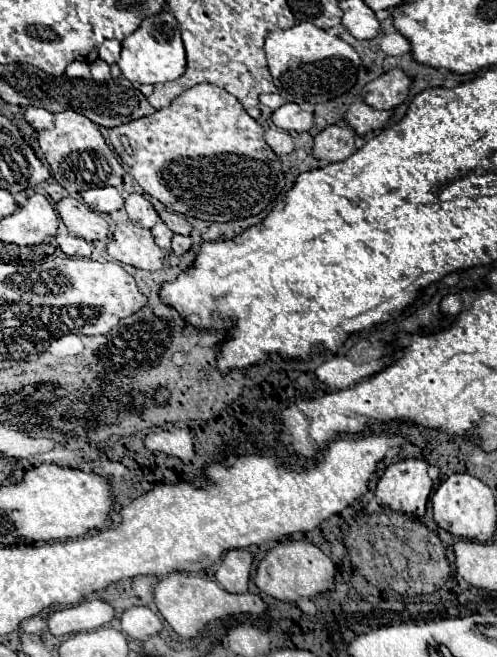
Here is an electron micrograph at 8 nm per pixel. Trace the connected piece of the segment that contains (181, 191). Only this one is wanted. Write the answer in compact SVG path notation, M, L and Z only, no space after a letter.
M197 84L179 94L167 108L155 110L151 116L127 122L109 130L127 172L139 182L145 194L157 198L167 210L211 222L229 222L259 214L271 204L285 186L279 156L267 146L263 126L253 120L235 96L213 84Z

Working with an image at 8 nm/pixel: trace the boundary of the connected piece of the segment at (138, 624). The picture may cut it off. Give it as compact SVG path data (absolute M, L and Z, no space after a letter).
M145 606L129 608L121 616L121 630L133 640L147 640L149 636L159 634L161 628L163 624L159 616Z

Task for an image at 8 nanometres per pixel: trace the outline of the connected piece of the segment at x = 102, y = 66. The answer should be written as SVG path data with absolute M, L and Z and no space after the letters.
M95 60L91 64L91 74L93 74L95 80L109 80L111 78L109 76L109 64L103 62L103 60Z

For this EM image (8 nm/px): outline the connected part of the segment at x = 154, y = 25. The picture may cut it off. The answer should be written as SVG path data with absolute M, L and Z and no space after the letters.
M167 10L153 14L141 22L141 26L123 38L121 42L121 58L119 58L119 68L123 76L131 82L139 84L159 84L159 82L169 82L177 80L185 72L185 48L181 42L179 26L173 14Z

